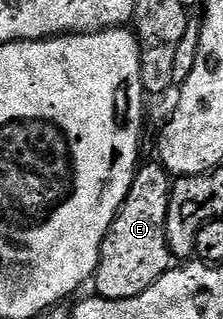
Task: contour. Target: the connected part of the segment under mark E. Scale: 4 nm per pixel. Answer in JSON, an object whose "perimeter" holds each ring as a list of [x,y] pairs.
{"perimeter":[[[146,164],[136,171],[129,186],[129,194],[119,207],[113,226],[109,226],[107,237],[99,251],[93,285],[95,284],[94,291],[106,300],[137,298],[173,266],[165,230],[173,180],[162,164]]]}

